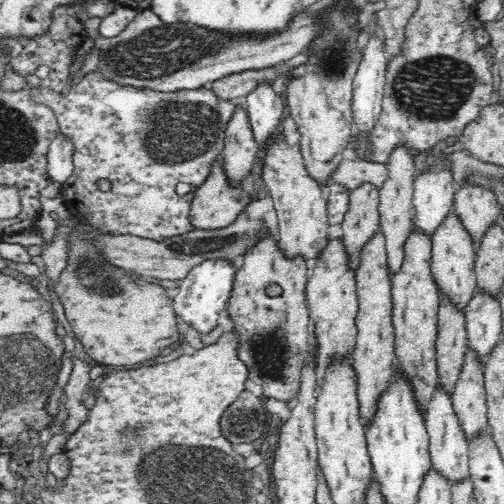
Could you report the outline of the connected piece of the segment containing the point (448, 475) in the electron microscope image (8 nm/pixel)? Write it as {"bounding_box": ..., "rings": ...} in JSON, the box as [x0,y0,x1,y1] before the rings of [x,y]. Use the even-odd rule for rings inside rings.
{"bounding_box":[425,388,470,490],"rings":[[[438,388],[433,396],[432,404],[425,416],[425,427],[429,438],[429,456],[431,459],[431,468],[434,474],[442,478],[446,482],[446,486],[450,490],[454,490],[456,486],[465,483],[470,476],[470,454],[468,441],[460,429],[458,417],[452,408],[453,404],[450,397]]]}

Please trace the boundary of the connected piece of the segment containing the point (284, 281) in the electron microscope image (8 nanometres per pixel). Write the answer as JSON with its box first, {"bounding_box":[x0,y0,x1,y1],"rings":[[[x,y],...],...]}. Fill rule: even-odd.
{"bounding_box":[229,240,310,407],"rings":[[[265,240],[258,244],[252,252],[239,263],[235,271],[235,281],[233,290],[229,297],[229,315],[235,323],[238,332],[241,332],[241,352],[240,357],[246,362],[249,370],[249,378],[252,382],[259,384],[263,388],[263,396],[286,402],[290,407],[296,401],[298,391],[301,387],[301,376],[306,368],[309,368],[310,360],[310,320],[309,311],[306,306],[306,285],[309,281],[309,272],[306,262],[298,261],[288,263],[275,240]],[[268,286],[280,286],[282,293],[279,296],[269,296],[266,293]]]}

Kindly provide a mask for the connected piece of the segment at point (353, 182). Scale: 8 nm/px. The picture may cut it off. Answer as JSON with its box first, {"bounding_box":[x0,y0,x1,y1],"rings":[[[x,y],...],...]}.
{"bounding_box":[335,159,390,191],"rings":[[[347,159],[341,164],[335,178],[337,178],[335,182],[348,187],[348,190],[370,184],[380,191],[384,188],[386,180],[390,178],[390,174],[387,163],[360,163]]]}

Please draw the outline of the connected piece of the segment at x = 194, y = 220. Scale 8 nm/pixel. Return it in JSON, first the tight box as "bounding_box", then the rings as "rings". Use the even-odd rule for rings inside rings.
{"bounding_box":[189,166,250,231],"rings":[[[222,166],[216,168],[212,174],[206,180],[206,184],[202,188],[198,188],[189,213],[189,222],[194,229],[199,231],[217,231],[230,227],[238,219],[244,208],[248,206],[248,202],[250,202],[250,199],[243,195],[241,189],[232,191],[231,188],[227,187],[226,176],[223,175]]]}

